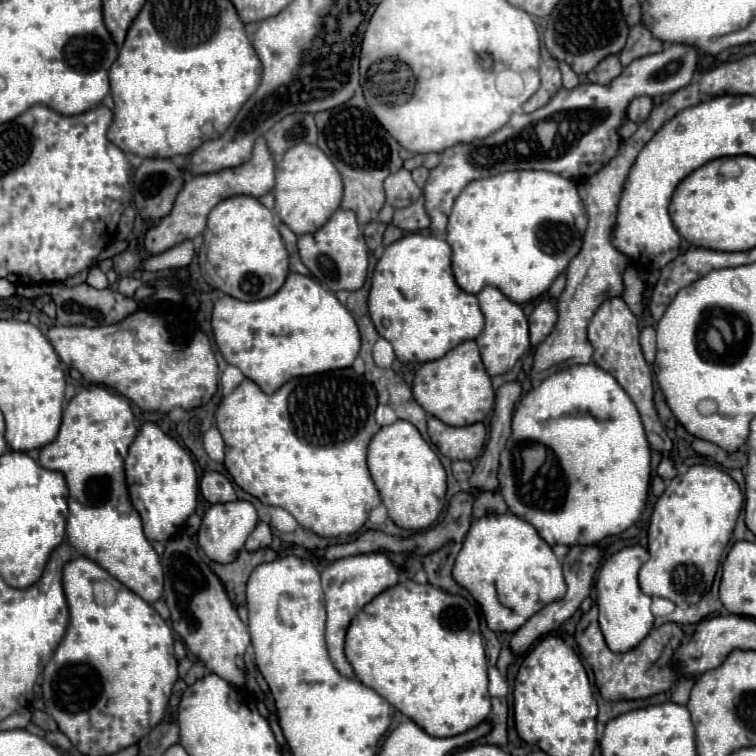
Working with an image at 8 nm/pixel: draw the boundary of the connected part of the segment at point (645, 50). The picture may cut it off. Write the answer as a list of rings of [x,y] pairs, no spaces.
[[[635,25],[635,27],[631,27],[631,31],[629,31],[627,45],[623,47],[619,59],[621,59],[621,65],[627,67],[633,59],[639,59],[639,57],[657,53],[657,51],[661,51],[661,49],[663,49],[663,43],[661,43],[661,41],[657,41],[643,25]]]

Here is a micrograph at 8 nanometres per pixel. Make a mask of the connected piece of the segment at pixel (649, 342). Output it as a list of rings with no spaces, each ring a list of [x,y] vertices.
[[[645,327],[641,331],[641,347],[643,347],[643,355],[647,363],[653,363],[655,359],[655,329],[653,327]]]

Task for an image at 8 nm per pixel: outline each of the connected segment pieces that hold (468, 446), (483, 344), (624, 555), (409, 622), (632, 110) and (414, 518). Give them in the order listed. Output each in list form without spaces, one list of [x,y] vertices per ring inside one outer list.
[[[429,417],[429,439],[445,457],[473,461],[483,453],[487,429],[483,423],[451,427],[435,417]]]
[[[485,287],[481,293],[477,293],[479,299],[479,307],[485,315],[485,329],[483,333],[475,339],[475,343],[479,345],[481,357],[483,357],[483,365],[487,369],[487,373],[493,375],[501,375],[505,371],[509,371],[517,359],[529,349],[529,325],[527,325],[527,317],[523,313],[523,309],[517,303],[511,303],[499,289],[495,287]]]
[[[641,545],[623,547],[621,551],[607,557],[599,569],[595,591],[597,591],[597,605],[599,605],[599,625],[603,637],[611,651],[625,653],[637,647],[653,627],[653,613],[651,613],[651,597],[645,595],[637,583],[637,573],[641,565],[649,559],[647,549]]]
[[[403,579],[407,583],[397,583],[395,587],[389,587],[385,589],[381,595],[377,595],[371,603],[367,603],[357,615],[355,619],[351,621],[349,629],[347,629],[347,639],[345,639],[345,655],[349,659],[349,663],[353,665],[355,669],[355,675],[357,679],[371,687],[373,691],[377,691],[381,697],[385,697],[395,709],[399,709],[403,715],[407,715],[409,719],[413,719],[421,729],[425,729],[429,735],[433,737],[453,737],[453,735],[459,735],[459,733],[465,733],[473,727],[477,727],[481,721],[485,721],[485,717],[489,715],[491,711],[491,697],[489,697],[488,691],[488,661],[485,655],[484,642],[481,639],[481,633],[479,633],[479,615],[477,615],[477,609],[461,595],[451,595],[443,589],[437,589],[429,583],[425,585],[419,585],[411,579]]]
[[[637,97],[637,99],[631,101],[631,105],[627,109],[627,117],[633,123],[643,123],[643,121],[647,121],[651,109],[653,109],[653,99],[651,97]]]
[[[395,421],[377,431],[369,443],[367,465],[377,485],[383,505],[389,511],[389,517],[395,525],[409,531],[427,529],[439,517],[445,503],[445,469],[437,453],[427,445],[415,425],[409,421]]]

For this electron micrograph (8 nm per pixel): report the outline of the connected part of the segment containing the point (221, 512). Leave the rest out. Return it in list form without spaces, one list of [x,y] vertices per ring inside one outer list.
[[[233,501],[233,503],[221,503],[213,505],[205,515],[199,529],[199,545],[205,551],[205,555],[217,563],[231,563],[237,553],[243,549],[249,533],[257,525],[257,509],[249,501]]]

